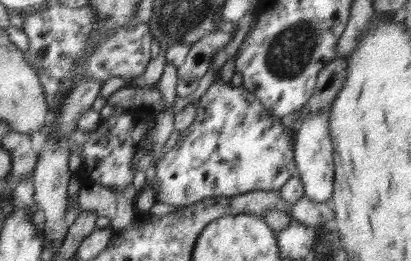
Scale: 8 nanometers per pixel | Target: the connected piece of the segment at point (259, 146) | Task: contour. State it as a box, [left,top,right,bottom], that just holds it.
[151,78,297,210]

